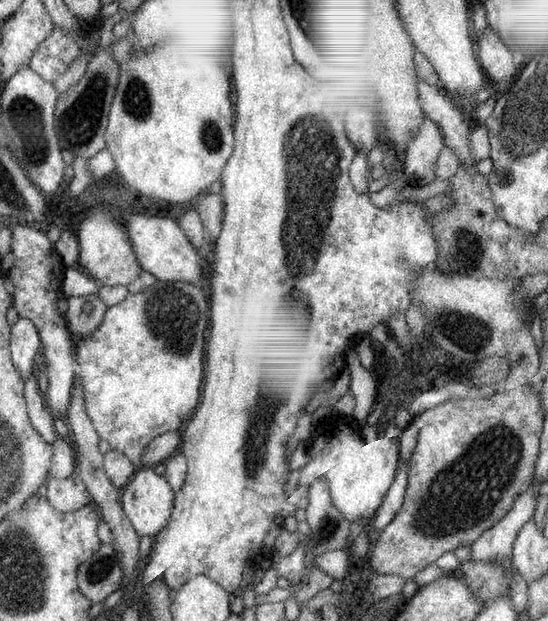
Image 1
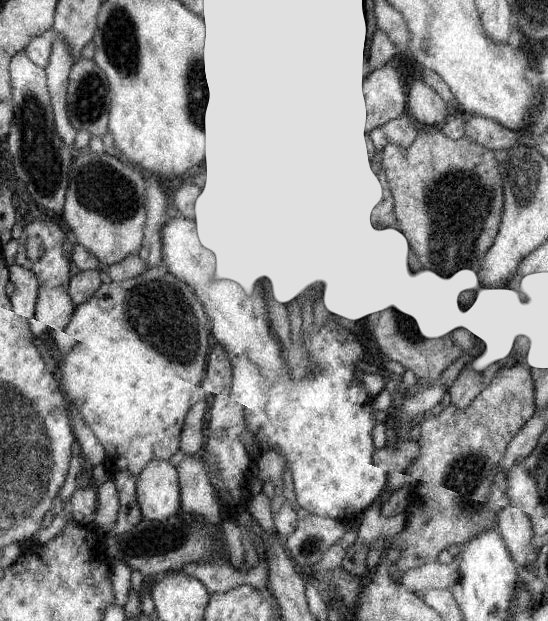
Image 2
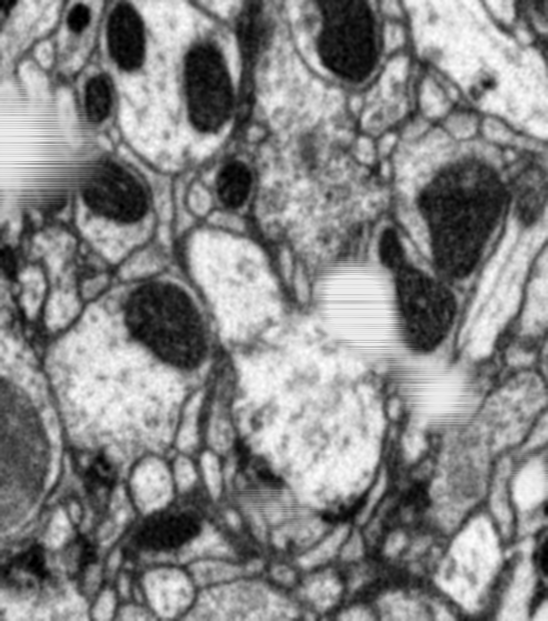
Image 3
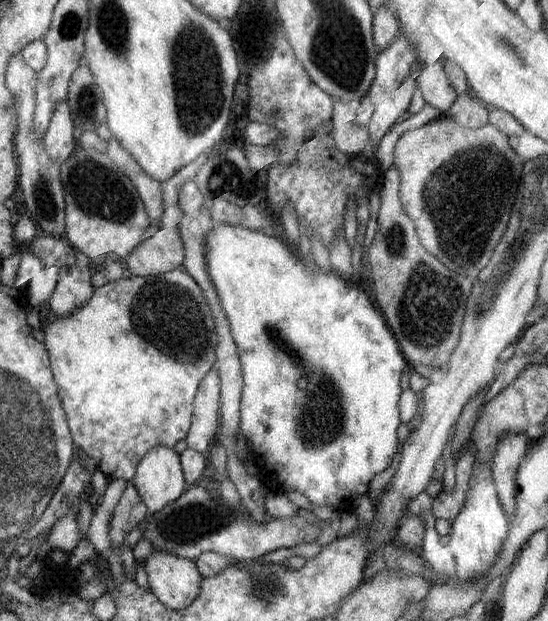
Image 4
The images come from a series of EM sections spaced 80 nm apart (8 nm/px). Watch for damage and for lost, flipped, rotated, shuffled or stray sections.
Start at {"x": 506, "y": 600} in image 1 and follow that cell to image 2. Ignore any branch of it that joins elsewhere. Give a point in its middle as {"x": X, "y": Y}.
{"x": 487, "y": 583}

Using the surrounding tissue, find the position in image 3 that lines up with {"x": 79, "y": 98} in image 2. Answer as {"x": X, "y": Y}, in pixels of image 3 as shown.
{"x": 87, "y": 101}

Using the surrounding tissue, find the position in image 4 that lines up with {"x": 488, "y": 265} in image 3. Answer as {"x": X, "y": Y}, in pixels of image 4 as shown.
{"x": 496, "y": 260}

